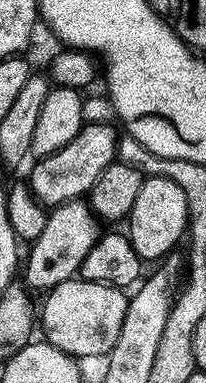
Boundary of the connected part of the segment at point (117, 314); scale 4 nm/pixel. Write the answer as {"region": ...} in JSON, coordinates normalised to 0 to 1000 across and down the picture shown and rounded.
{"region":[[[350,731],[296,742],[267,757],[223,770],[228,791],[209,799],[209,862],[223,890],[248,901],[296,909],[320,924],[350,924],[364,935],[481,935],[534,927],[578,896],[578,880],[607,846],[607,825],[626,796],[626,778],[583,749],[515,747],[510,742],[451,742],[398,731]]]}

